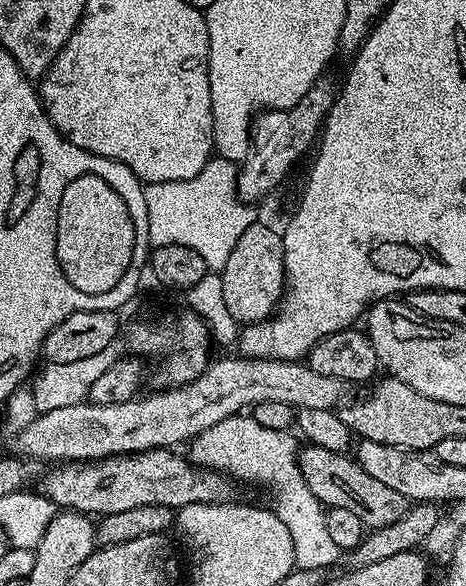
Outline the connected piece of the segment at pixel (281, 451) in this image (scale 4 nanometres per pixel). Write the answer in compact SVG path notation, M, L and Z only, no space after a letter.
M239 413L216 421L212 429L204 429L188 447L188 458L196 467L206 467L210 471L221 471L235 481L243 479L246 483L259 483L270 490L274 498L274 514L288 525L292 537L294 566L304 569L329 569L340 558L338 546L332 542L324 525L326 508L308 489L300 473L298 453L300 439L297 434L280 429L268 429L254 419L253 414Z

